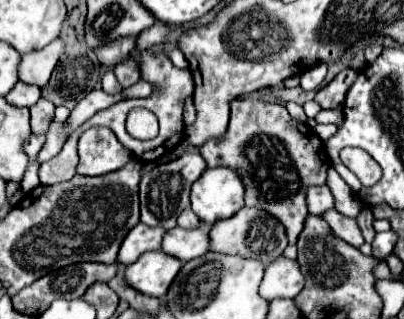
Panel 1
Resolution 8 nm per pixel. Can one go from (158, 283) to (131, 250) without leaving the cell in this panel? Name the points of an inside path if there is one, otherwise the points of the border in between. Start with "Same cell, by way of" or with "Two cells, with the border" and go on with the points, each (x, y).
Two cells, with the border (126, 266), (136, 263), (142, 257), (143, 253), (161, 250)

